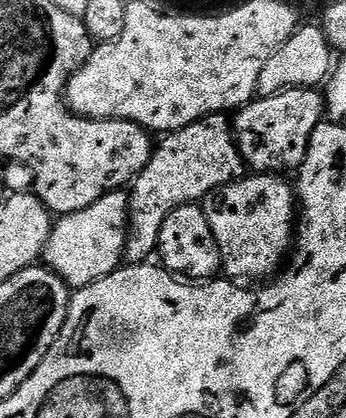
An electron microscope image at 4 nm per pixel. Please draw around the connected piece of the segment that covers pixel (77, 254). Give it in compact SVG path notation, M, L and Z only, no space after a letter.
M124 190L111 192L86 206L86 210L66 214L53 223L42 260L51 272L63 278L69 289L90 286L121 267L128 241L128 197Z

